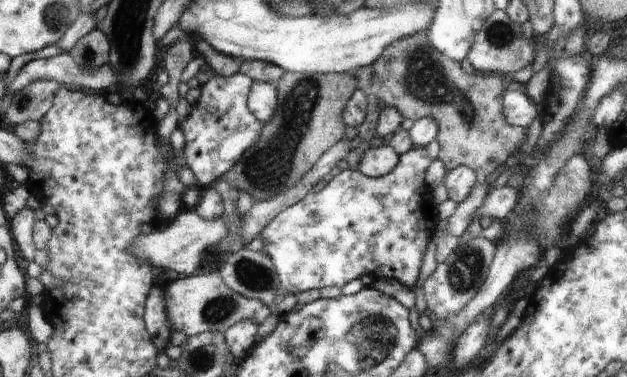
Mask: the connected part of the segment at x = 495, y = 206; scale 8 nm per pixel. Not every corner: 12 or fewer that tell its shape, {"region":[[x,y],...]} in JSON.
{"region":[[518,187],[492,189],[476,217],[504,222],[519,199]]}

